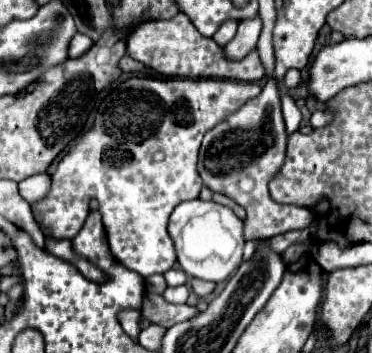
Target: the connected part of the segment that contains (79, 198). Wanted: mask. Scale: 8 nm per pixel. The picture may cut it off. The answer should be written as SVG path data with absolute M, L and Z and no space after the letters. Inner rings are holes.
M148 75L130 77L100 103L92 129L62 157L56 171L52 173L50 193L32 205L42 231L58 239L76 237L88 217L88 201L98 199L110 239L110 249L120 263L132 271L138 271L142 277L172 269L176 263L176 253L166 225L172 209L186 199L196 199L204 185L198 173L198 151L202 137L260 91L262 87L258 83L236 79L156 79Z

